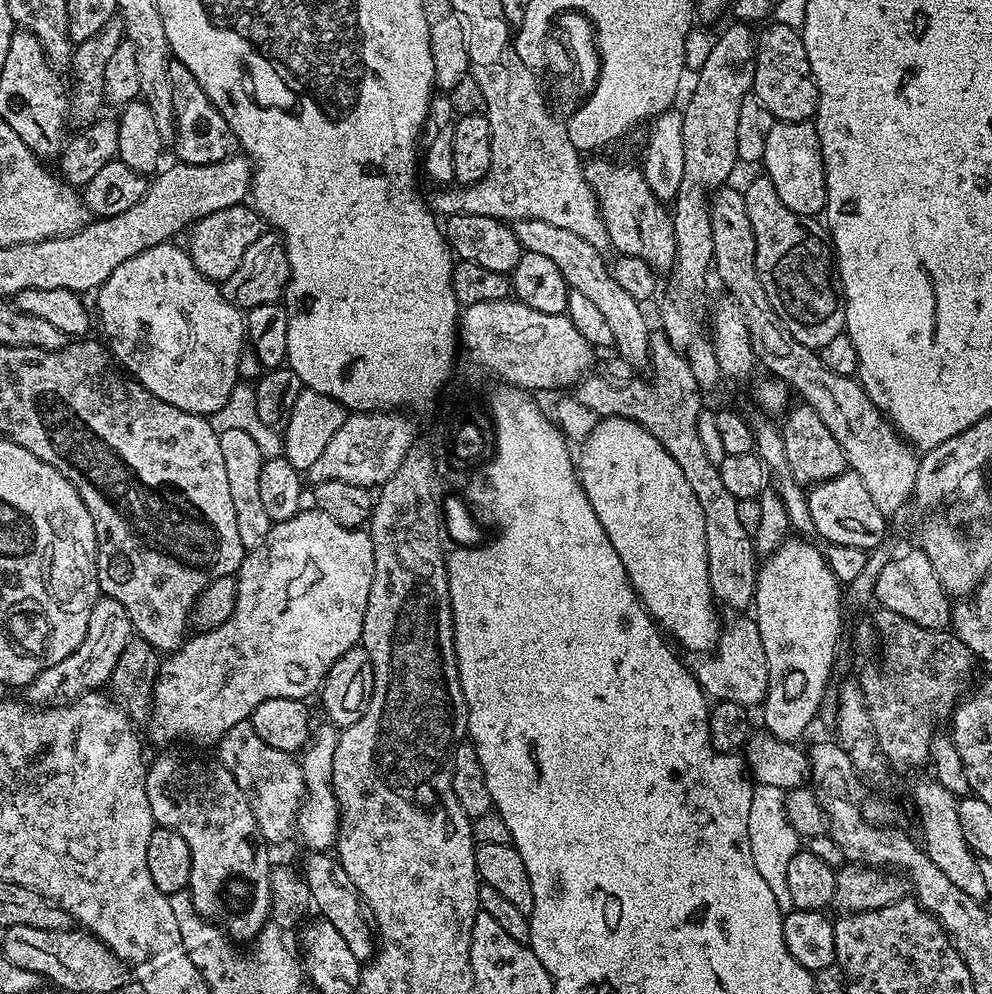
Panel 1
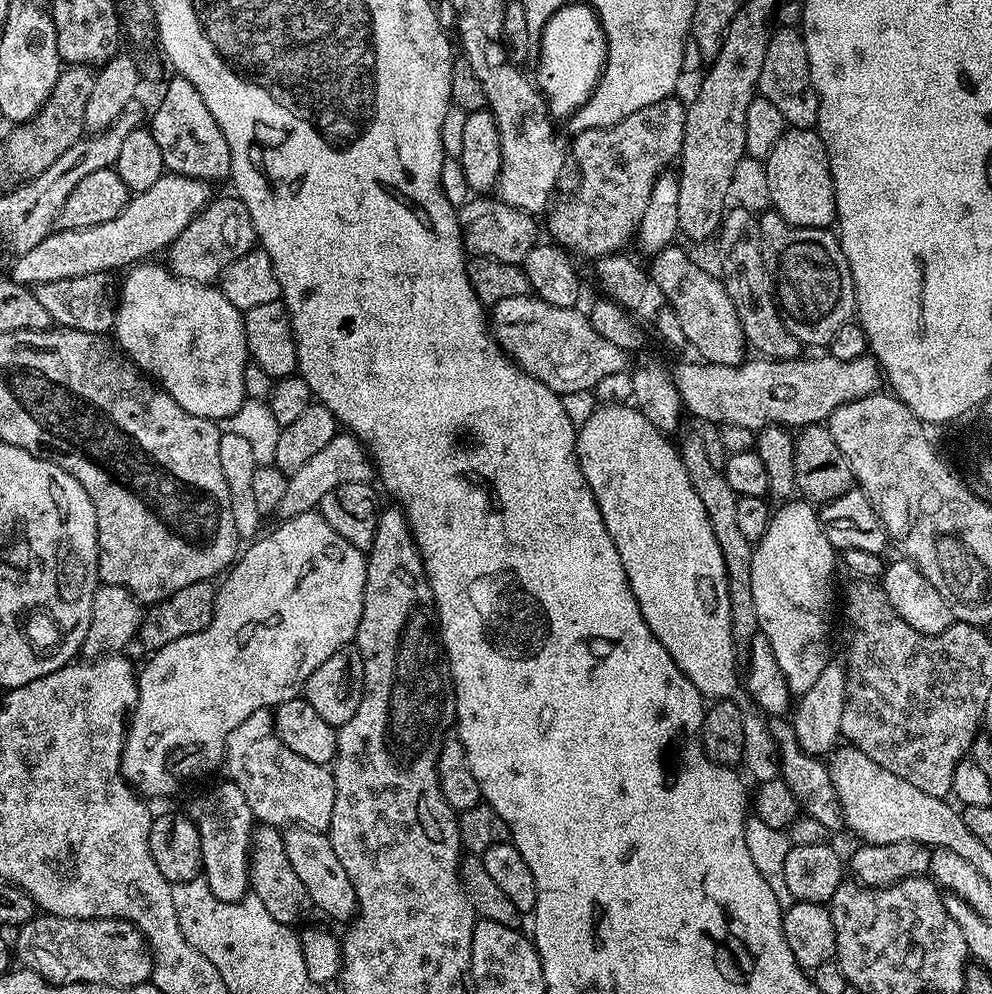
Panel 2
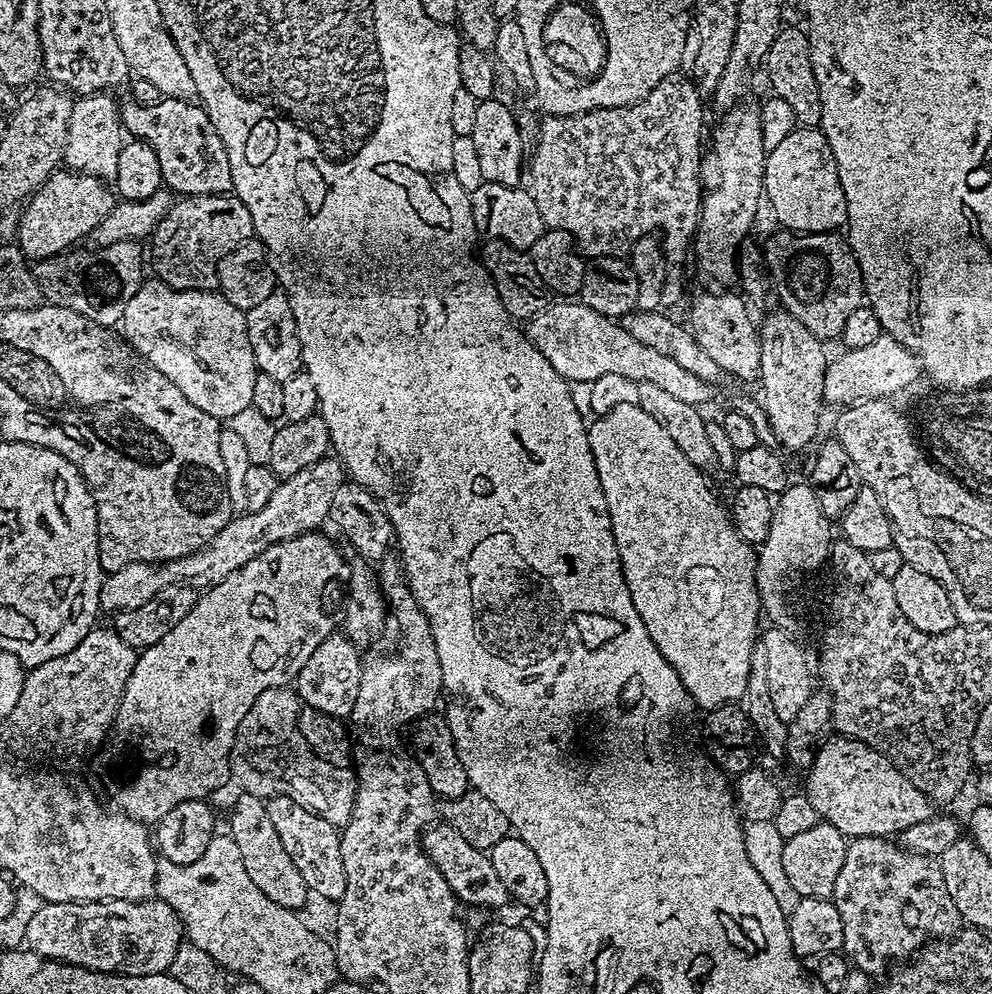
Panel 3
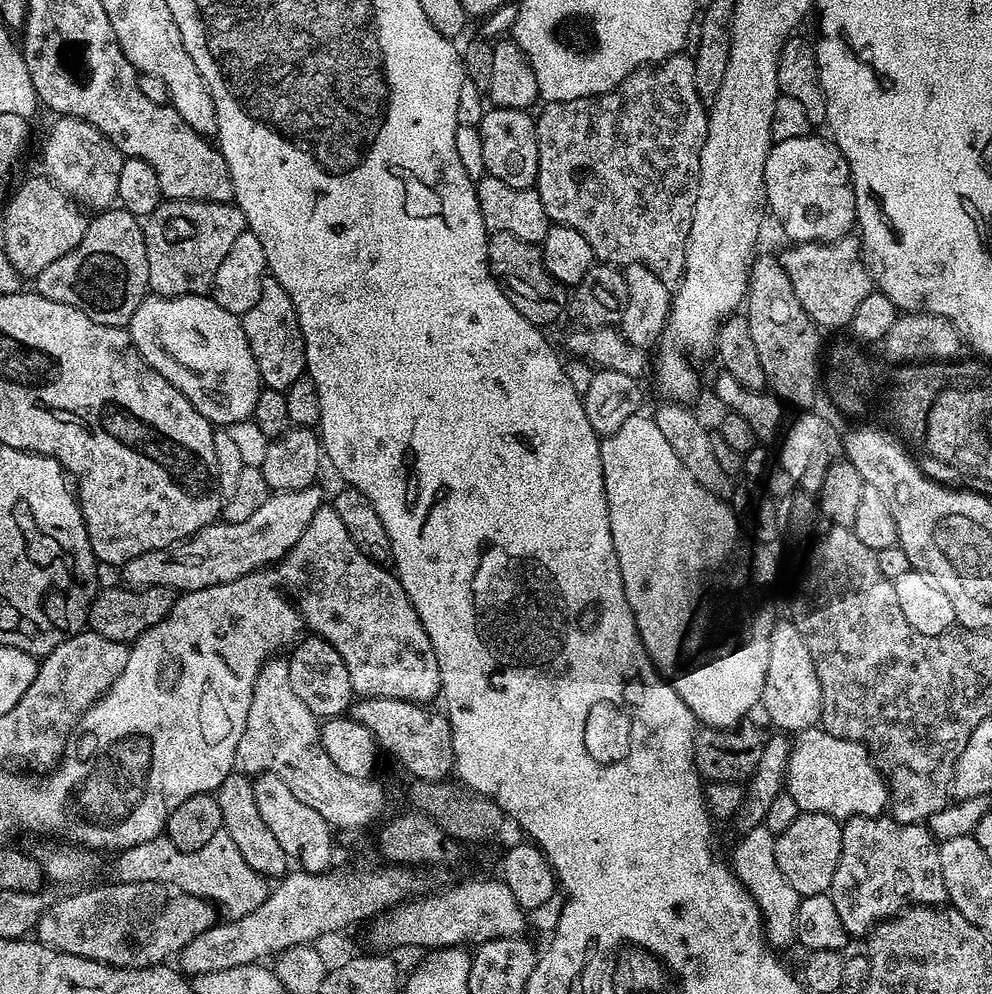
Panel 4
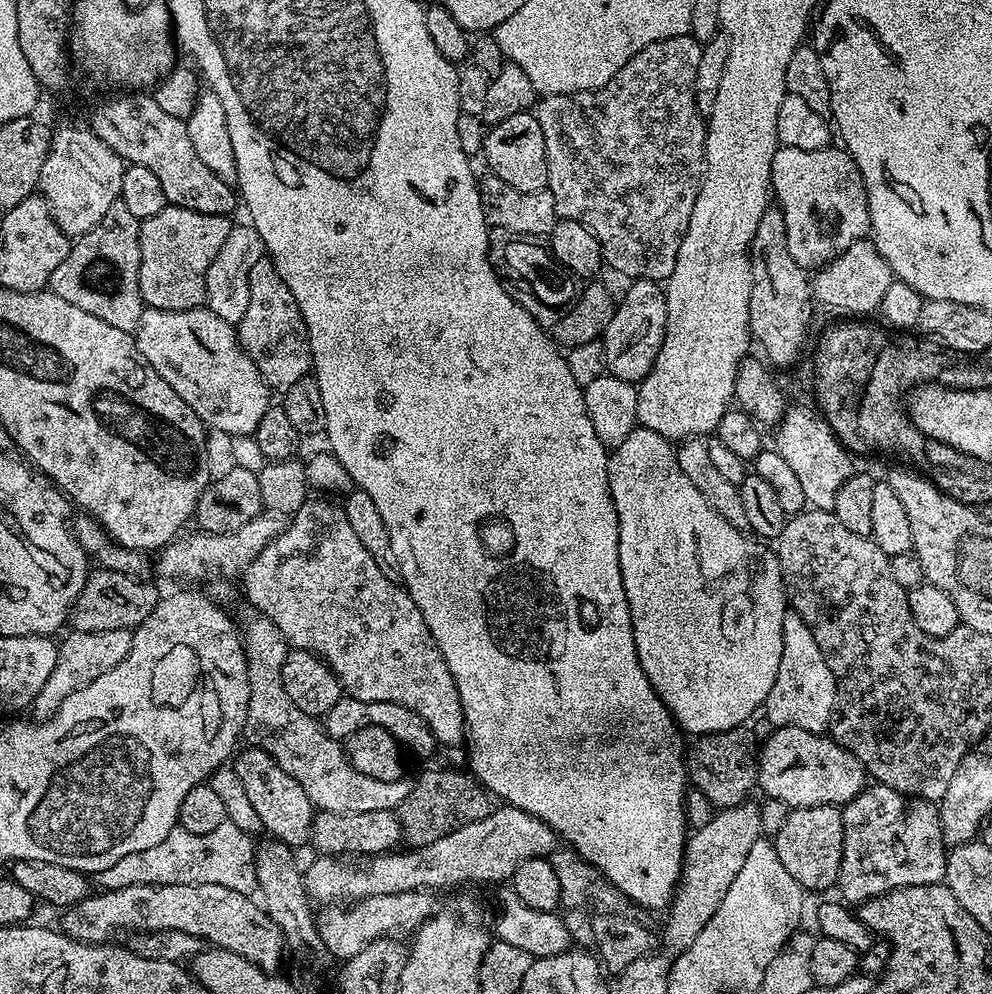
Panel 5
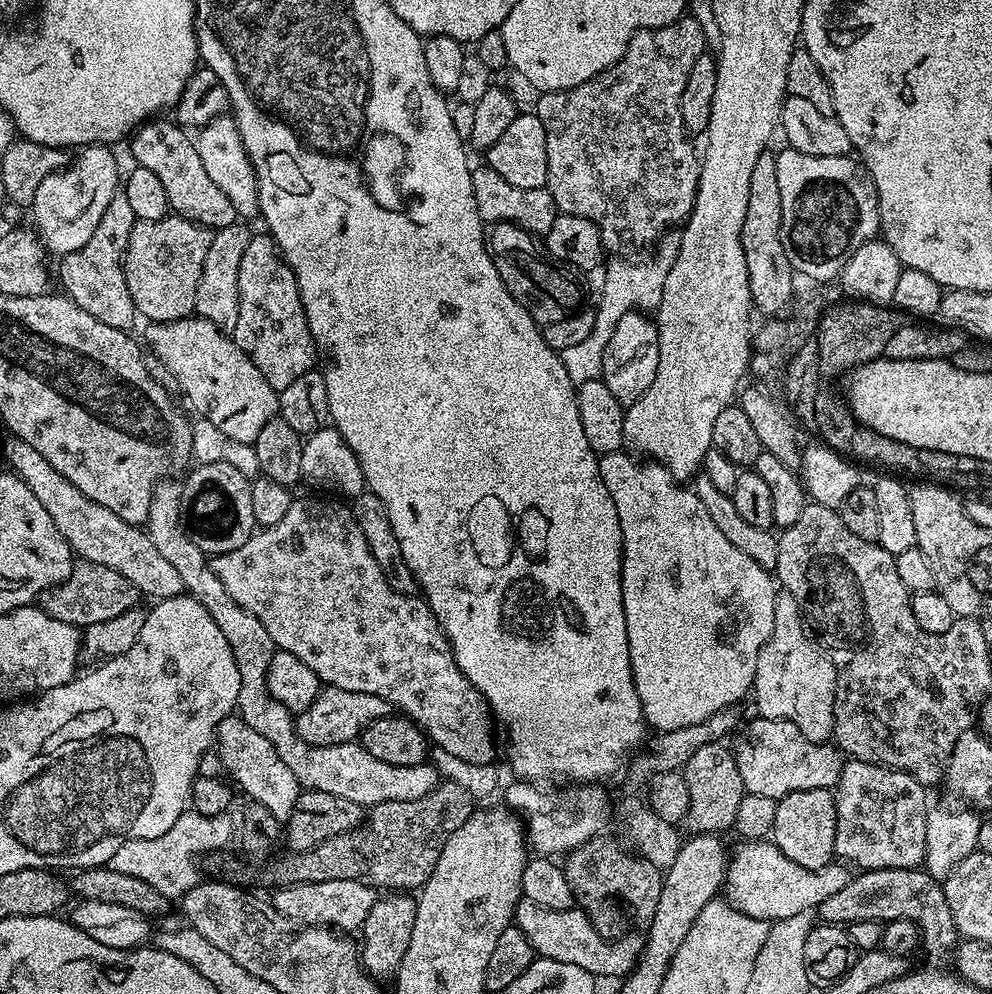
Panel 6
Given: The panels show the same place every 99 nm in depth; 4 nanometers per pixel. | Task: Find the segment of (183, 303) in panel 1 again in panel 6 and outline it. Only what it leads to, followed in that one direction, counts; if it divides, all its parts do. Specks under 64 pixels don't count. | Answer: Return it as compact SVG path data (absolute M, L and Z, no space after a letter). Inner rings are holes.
M199 318L169 324L149 323L148 344L155 359L164 365L165 373L176 379L197 417L214 422L228 441L255 444L262 426L277 419L280 397L258 374L258 366L246 358L231 335L218 326Z

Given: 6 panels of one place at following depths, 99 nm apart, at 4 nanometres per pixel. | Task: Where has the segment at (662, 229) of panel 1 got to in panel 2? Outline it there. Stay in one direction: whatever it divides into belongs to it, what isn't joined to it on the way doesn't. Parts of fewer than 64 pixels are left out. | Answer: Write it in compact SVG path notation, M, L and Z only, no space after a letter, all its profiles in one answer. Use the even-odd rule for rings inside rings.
M677 246L663 248L651 257L650 280L660 292L668 295L667 307L678 316L679 325L687 340L687 347L697 352L701 361L722 366L743 364L746 359L746 341L738 310L726 294L724 281L719 275L699 268L682 249Z

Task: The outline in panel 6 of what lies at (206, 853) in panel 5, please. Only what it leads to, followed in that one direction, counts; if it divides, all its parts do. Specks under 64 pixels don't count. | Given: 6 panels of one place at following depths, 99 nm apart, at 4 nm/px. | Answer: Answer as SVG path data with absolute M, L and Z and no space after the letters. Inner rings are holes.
M187 808L174 825L170 826L166 835L149 840L124 840L118 850L114 850L114 855L108 859L107 867L118 870L118 874L130 874L133 878L140 878L149 886L154 886L156 890L169 900L183 897L194 885L201 881L200 870L198 868L198 858L206 852L214 852L220 848L226 847L231 838L236 834L235 821L231 820L229 813L218 814L214 816L202 815L193 808Z

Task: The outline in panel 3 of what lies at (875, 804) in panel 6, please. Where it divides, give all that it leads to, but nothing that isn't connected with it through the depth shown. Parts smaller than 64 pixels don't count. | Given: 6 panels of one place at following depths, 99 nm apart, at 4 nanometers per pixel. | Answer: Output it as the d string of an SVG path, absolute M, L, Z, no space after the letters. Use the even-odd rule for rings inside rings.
M857 836L848 840L846 862L838 870L838 882L834 882L830 899L842 920L843 955L865 974L882 971L887 960L903 961L911 957L924 947L926 938L951 937L962 924L954 902L950 902L950 894L946 894L939 863L931 856L909 852L882 836Z

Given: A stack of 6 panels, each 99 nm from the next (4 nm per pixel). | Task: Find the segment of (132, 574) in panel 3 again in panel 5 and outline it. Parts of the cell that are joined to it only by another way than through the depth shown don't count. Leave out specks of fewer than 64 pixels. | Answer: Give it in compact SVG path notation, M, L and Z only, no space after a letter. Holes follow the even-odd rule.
M261 514L250 518L246 526L234 530L230 534L210 534L199 530L193 536L181 535L170 544L159 549L160 572L168 580L204 580L209 578L236 578L243 574L266 550L266 546L279 534L281 521L271 514Z

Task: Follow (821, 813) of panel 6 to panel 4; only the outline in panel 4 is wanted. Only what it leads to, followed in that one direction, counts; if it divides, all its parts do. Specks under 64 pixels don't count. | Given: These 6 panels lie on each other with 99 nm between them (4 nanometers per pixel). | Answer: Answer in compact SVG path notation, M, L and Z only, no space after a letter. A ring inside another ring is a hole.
M801 812L794 822L790 822L787 830L776 837L774 858L778 862L778 870L794 886L801 898L828 892L832 886L834 870L838 870L838 858L842 854L841 821L832 816L817 812Z

